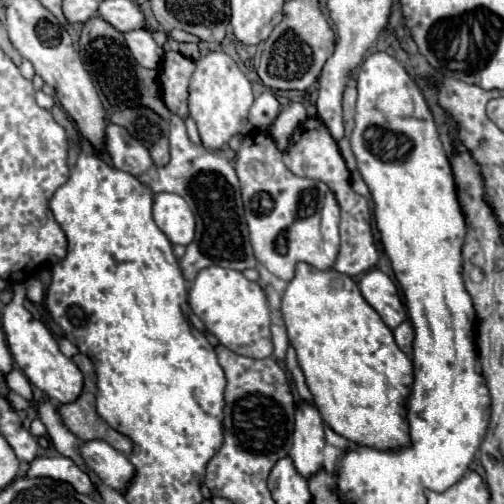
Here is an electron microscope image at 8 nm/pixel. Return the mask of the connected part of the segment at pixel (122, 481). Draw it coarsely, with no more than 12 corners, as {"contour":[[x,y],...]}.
{"contour":[[102,440],[84,442],[88,468],[106,486],[126,492],[136,470]]}

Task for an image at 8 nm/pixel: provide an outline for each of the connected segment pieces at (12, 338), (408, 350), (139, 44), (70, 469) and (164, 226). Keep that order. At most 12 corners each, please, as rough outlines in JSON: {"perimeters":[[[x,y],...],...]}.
{"perimeters":[[[16,292],[2,312],[16,366],[48,398],[74,402],[82,372]],[[408,320],[394,328],[398,348],[410,356],[414,330]],[[150,30],[126,32],[124,40],[138,64],[160,68],[164,50]],[[40,456],[26,476],[62,480],[96,496],[90,478],[70,458]],[[156,194],[154,222],[172,244],[192,242],[194,214],[182,196]]]}

